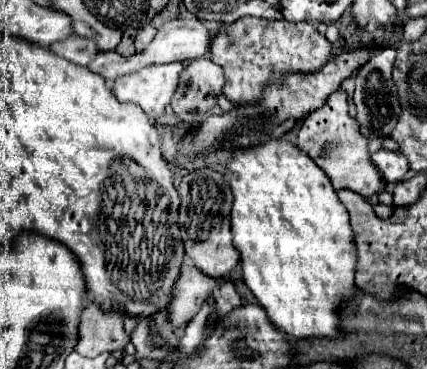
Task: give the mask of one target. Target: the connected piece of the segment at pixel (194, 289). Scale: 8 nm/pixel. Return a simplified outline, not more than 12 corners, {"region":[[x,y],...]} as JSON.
{"region":[[184,264],[170,306],[172,328],[186,326],[216,284]]}

